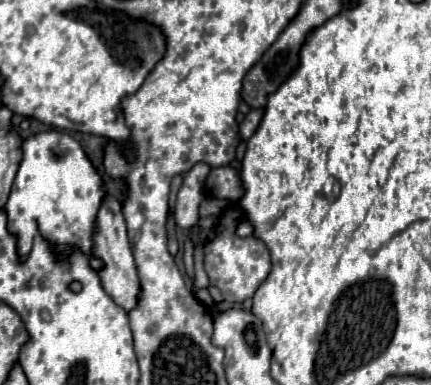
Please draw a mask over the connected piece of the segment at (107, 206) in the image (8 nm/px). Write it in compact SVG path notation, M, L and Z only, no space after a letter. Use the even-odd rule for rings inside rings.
M106 197L106 203L102 203L102 211L98 211L98 227L94 233L94 253L106 263L106 267L98 273L102 279L102 285L106 293L118 303L122 309L132 311L138 305L140 297L140 279L138 279L138 269L134 263L134 253L132 245L126 233L126 223L122 217L122 205L114 197Z

